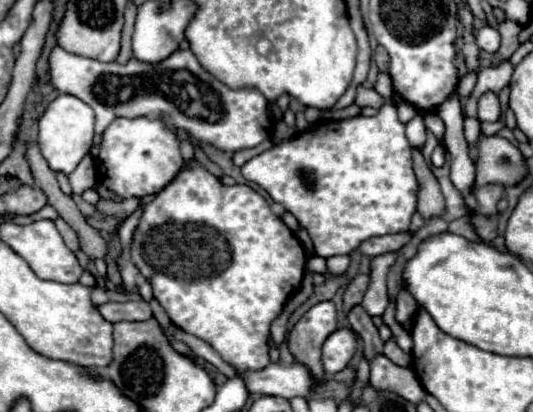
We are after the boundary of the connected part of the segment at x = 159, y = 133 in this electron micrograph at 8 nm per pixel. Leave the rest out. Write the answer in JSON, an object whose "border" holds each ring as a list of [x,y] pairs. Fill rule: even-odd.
{"border":[[[148,117],[116,119],[104,133],[102,149],[96,161],[100,183],[104,183],[110,191],[118,193],[122,199],[158,193],[182,169],[182,155],[176,133],[166,129],[164,121],[154,121]]]}

